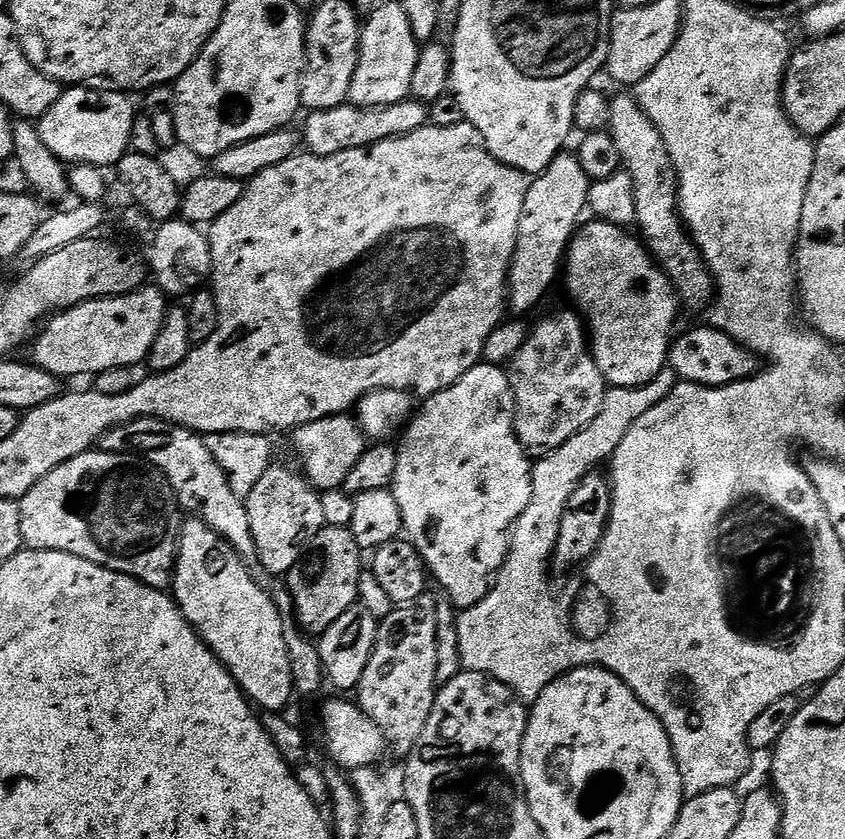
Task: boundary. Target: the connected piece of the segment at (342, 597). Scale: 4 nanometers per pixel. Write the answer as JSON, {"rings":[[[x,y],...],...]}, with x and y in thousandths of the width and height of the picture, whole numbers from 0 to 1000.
{"rings":[[[415,628],[379,631],[372,645],[372,658],[379,662],[379,683],[370,691],[355,696],[344,702],[348,713],[350,739],[355,747],[370,760],[379,759],[382,753],[391,751],[409,727],[414,727],[426,713],[426,663],[428,654],[419,646]]]}

